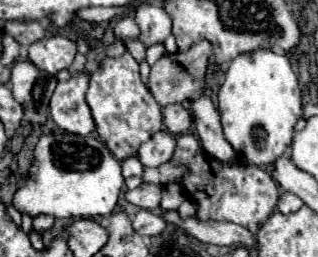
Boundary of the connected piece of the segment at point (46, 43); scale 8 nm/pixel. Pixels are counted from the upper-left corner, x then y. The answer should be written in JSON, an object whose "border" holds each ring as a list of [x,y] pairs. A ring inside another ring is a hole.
{"border":[[[63,35],[45,37],[29,47],[29,59],[39,69],[51,75],[57,75],[61,69],[69,69],[75,55],[77,55],[77,45]]]}

